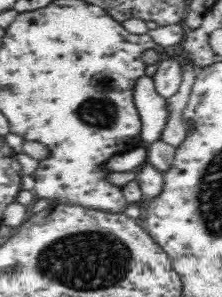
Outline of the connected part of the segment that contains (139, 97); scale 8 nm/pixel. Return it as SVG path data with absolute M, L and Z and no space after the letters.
M146 75L135 80L133 92L134 106L142 124L140 137L144 145L148 145L161 138L167 122L167 100L157 95L153 79Z

